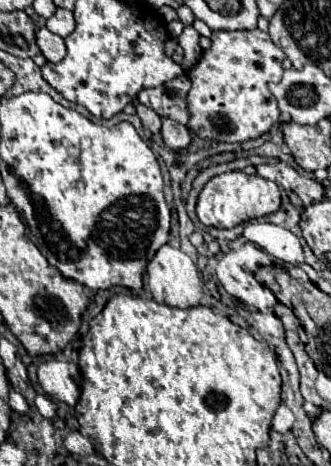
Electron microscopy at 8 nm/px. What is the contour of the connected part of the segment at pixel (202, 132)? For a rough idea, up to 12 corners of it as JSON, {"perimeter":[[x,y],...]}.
{"perimeter":[[212,31],[186,71],[190,133],[242,143],[280,119],[268,33]]}

